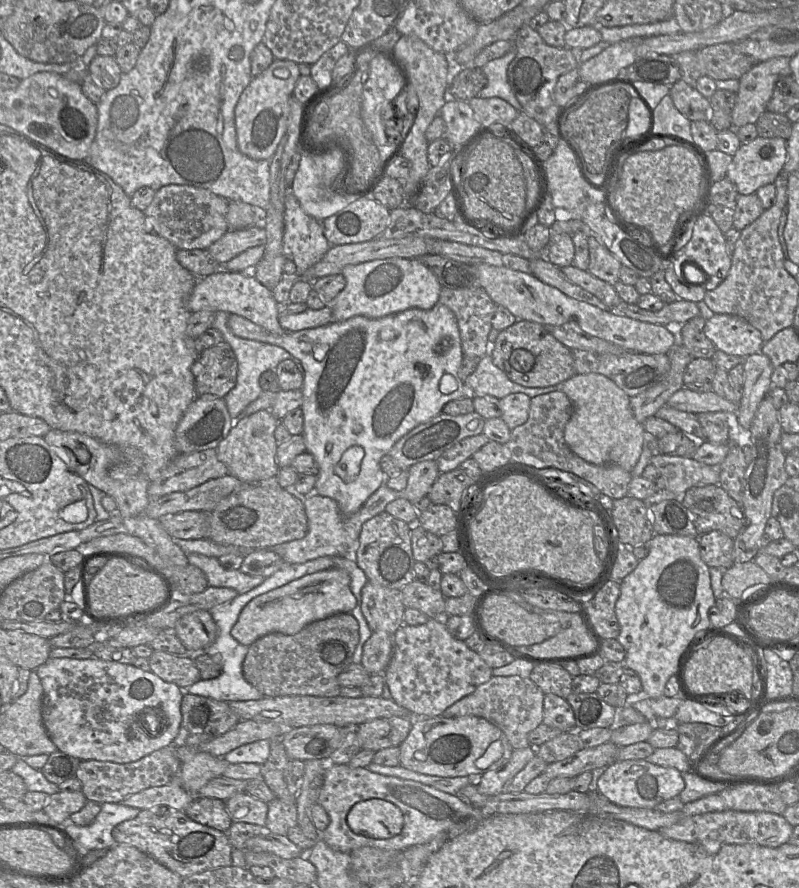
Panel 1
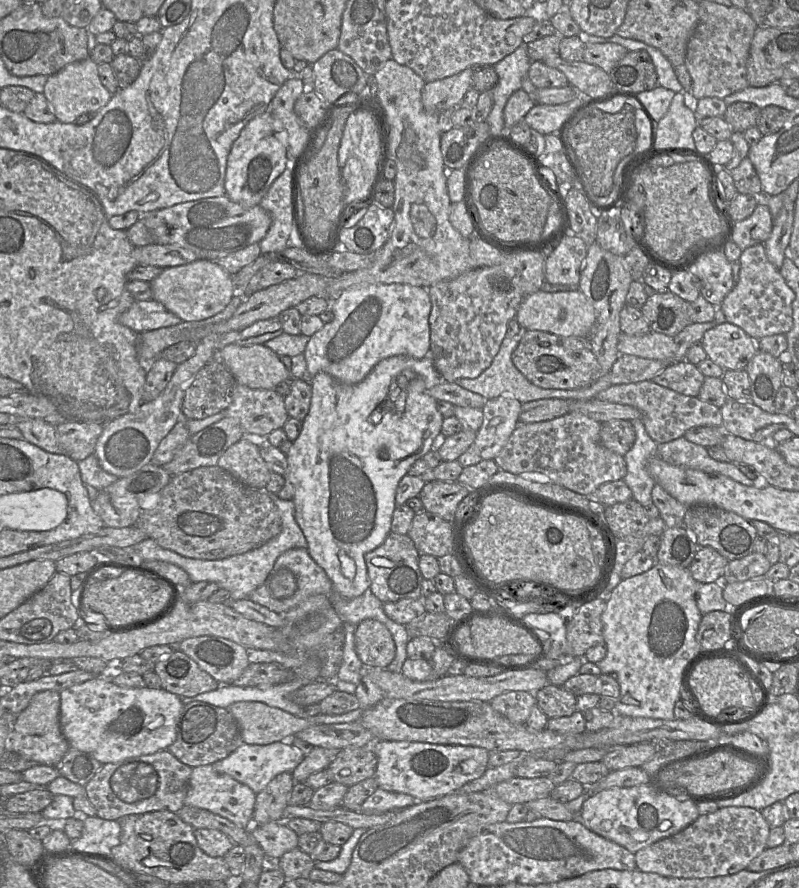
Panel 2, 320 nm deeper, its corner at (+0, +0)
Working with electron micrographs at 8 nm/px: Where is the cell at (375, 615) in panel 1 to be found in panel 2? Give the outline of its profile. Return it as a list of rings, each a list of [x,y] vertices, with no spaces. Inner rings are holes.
[[[365,619],[355,626],[354,646],[362,665],[367,667],[386,668],[396,654],[390,631],[375,619]]]

